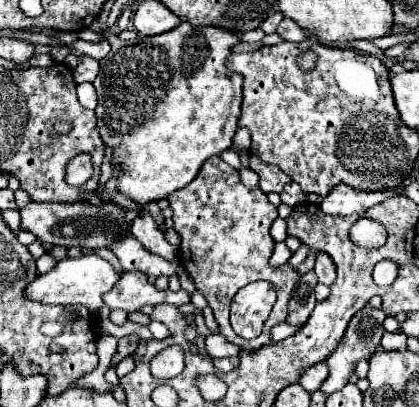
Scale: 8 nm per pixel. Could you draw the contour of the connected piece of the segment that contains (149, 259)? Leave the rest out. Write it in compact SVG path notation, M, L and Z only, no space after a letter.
M131 233L109 245L109 249L115 253L125 271L138 270L149 277L159 277L159 275L171 277L177 273L177 263L165 261L159 255L149 253Z

